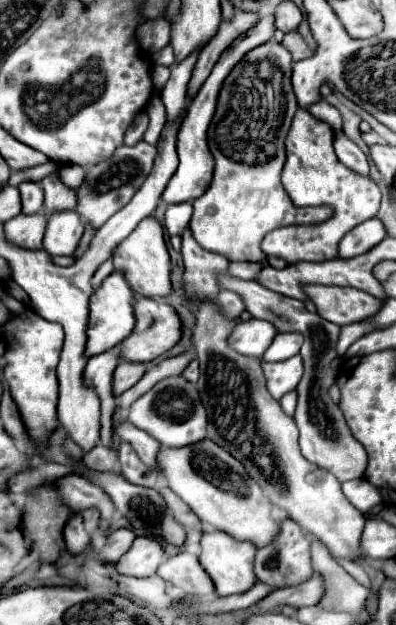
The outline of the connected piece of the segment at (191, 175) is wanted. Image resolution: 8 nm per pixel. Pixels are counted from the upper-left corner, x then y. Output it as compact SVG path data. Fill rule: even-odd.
M263 17L261 23L255 25L255 31L251 31L251 35L243 35L243 39L237 39L227 51L223 51L223 55L219 57L219 61L215 63L211 75L207 77L207 81L201 85L199 93L195 95L195 99L189 105L187 117L179 129L179 137L177 137L177 153L179 153L179 167L175 171L175 175L169 179L165 191L163 191L163 201L169 205L177 205L177 203L185 203L185 201L195 201L197 197L201 197L207 187L211 185L213 179L213 155L209 151L207 145L207 127L213 119L215 113L215 103L217 103L217 95L221 89L223 79L229 75L231 67L235 67L235 63L251 49L257 47L259 43L265 43L271 39L273 35L273 17Z

